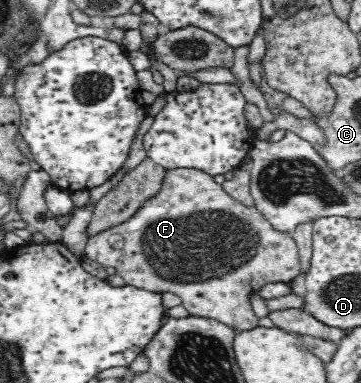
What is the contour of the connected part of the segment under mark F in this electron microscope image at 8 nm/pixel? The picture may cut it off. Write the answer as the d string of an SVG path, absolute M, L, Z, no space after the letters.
M193 169L166 170L165 175L163 175L163 181L161 181L161 189L155 195L147 198L147 201L143 201L141 207L127 221L119 222L113 225L113 227L105 229L105 231L100 231L95 235L89 236L87 243L85 243L84 253L85 257L97 261L97 263L101 263L103 266L114 267L116 275L121 276L125 280L126 285L161 294L175 294L183 300L182 305L189 312L189 316L212 318L233 329L241 329L241 331L249 331L251 328L258 327L258 318L249 304L249 297L251 295L258 294L270 285L283 284L285 281L293 280L302 271L298 247L290 233L277 231L255 206L243 205L241 202L233 199L222 188L221 184L216 183L212 175Z

